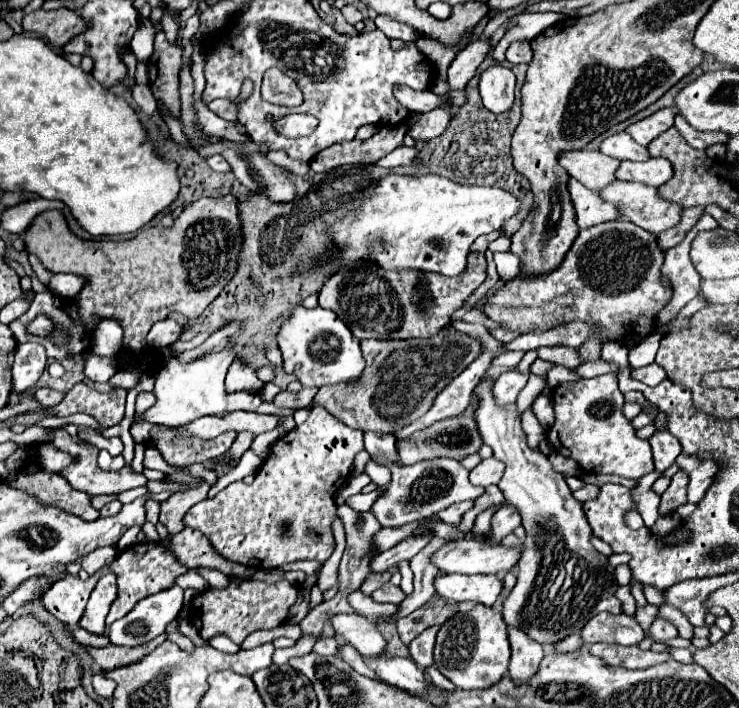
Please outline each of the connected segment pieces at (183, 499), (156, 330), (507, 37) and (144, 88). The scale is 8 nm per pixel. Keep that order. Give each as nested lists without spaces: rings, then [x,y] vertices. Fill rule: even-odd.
[[[200,483],[198,487],[194,489],[188,489],[188,491],[180,491],[180,493],[174,493],[170,499],[162,501],[160,503],[160,523],[164,523],[164,527],[170,531],[170,533],[178,533],[182,531],[182,517],[184,513],[200,503],[202,499],[208,497],[208,489],[210,485],[208,483]]]
[[[164,319],[164,321],[158,321],[152,325],[148,337],[150,337],[150,345],[152,347],[164,347],[164,345],[170,345],[174,343],[178,337],[180,337],[180,331],[182,327],[172,321],[172,319]]]
[[[520,13],[520,15],[510,17],[508,29],[506,29],[504,37],[497,43],[493,51],[493,58],[500,64],[506,60],[506,49],[512,41],[522,41],[522,39],[532,41],[540,33],[544,33],[548,27],[556,25],[562,19],[568,19],[568,15],[562,15],[562,13]]]
[[[134,85],[132,87],[132,97],[134,97],[140,113],[152,115],[156,111],[156,99],[154,99],[154,95],[152,95],[148,85]]]

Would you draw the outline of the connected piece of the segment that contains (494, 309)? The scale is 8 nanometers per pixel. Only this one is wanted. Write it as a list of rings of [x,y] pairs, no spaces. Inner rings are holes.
[[[616,219],[612,223],[598,223],[596,227],[590,227],[578,233],[574,245],[570,247],[562,265],[556,271],[536,279],[516,277],[514,281],[508,281],[502,289],[498,289],[494,295],[490,295],[488,301],[484,303],[484,315],[488,319],[498,321],[508,331],[516,331],[516,333],[540,333],[564,323],[574,323],[574,321],[594,323],[594,335],[578,347],[578,357],[584,363],[598,361],[602,347],[606,343],[632,345],[632,343],[644,341],[648,335],[654,333],[658,313],[664,309],[664,305],[672,297],[672,291],[664,289],[660,283],[662,263],[664,263],[664,253],[658,247],[656,235],[652,235],[650,231],[644,231],[642,227],[622,219]],[[602,333],[606,333],[608,337],[606,341],[598,339],[598,335]]]

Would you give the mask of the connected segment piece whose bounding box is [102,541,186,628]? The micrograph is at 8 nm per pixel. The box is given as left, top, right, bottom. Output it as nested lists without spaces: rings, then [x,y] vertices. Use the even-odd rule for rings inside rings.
[[[150,541],[148,543],[136,543],[136,545],[132,545],[124,553],[120,553],[114,559],[114,563],[110,563],[108,567],[104,567],[102,571],[112,571],[118,577],[118,597],[114,599],[114,603],[112,603],[111,609],[105,619],[107,628],[110,626],[110,623],[114,623],[116,619],[120,619],[128,611],[132,611],[132,607],[140,599],[172,587],[175,584],[176,578],[186,573],[166,547],[162,547],[160,543],[158,545],[150,543]]]

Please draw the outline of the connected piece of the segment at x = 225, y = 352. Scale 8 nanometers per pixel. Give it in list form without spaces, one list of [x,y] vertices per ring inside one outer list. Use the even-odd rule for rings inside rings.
[[[224,345],[222,349],[214,349],[210,351],[208,355],[196,359],[196,361],[190,361],[190,363],[178,363],[176,359],[170,359],[174,361],[174,383],[156,383],[154,387],[154,395],[156,395],[156,403],[146,411],[144,419],[154,425],[168,425],[172,428],[174,425],[184,425],[188,421],[194,421],[198,417],[204,417],[204,415],[216,415],[216,413],[224,413],[224,411],[256,411],[256,407],[262,403],[260,397],[240,397],[240,395],[228,395],[226,389],[224,389],[224,377],[226,377],[226,371],[228,367],[232,365],[234,361],[234,353],[228,345]]]

